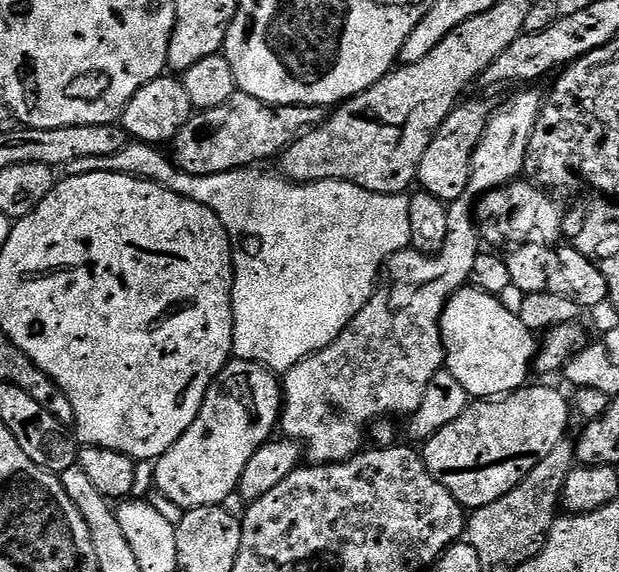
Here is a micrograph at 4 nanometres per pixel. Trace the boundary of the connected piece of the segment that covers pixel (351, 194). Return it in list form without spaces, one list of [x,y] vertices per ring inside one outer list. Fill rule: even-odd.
[[[132,140],[117,155],[105,155],[101,159],[77,159],[65,167],[66,176],[76,177],[86,173],[124,173],[130,177],[140,177],[146,181],[157,183],[185,199],[193,199],[221,219],[225,231],[231,240],[231,264],[235,267],[235,282],[231,288],[231,306],[233,307],[233,353],[240,361],[256,361],[266,369],[282,375],[291,369],[298,361],[305,357],[312,357],[320,353],[327,346],[332,345],[339,338],[341,331],[345,331],[347,324],[369,303],[369,299],[375,293],[377,278],[382,270],[384,261],[397,251],[408,248],[411,244],[409,235],[409,200],[403,195],[389,193],[370,193],[361,187],[357,187],[348,181],[313,181],[310,183],[296,183],[287,180],[282,175],[274,177],[271,173],[258,173],[258,168],[234,169],[228,173],[217,175],[201,175],[194,177],[185,171],[181,171],[175,165],[170,156],[163,154],[162,148],[153,145],[144,145],[141,141]]]

